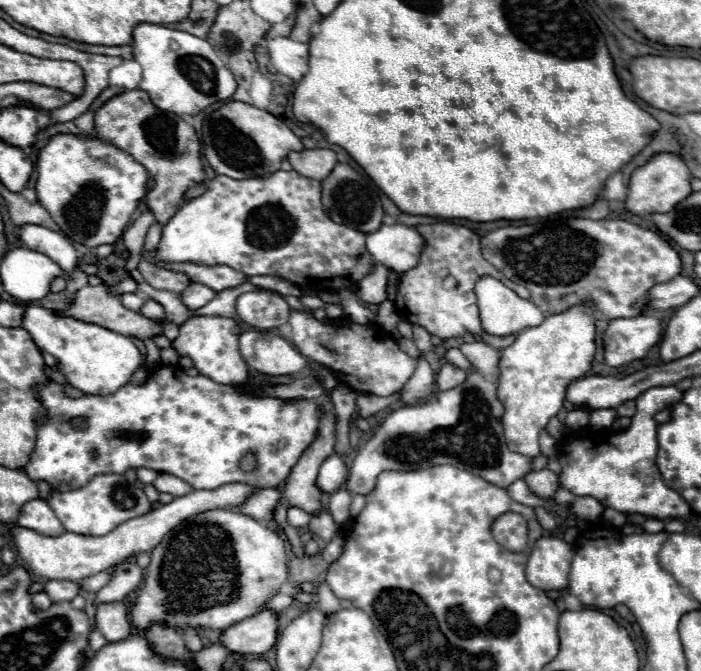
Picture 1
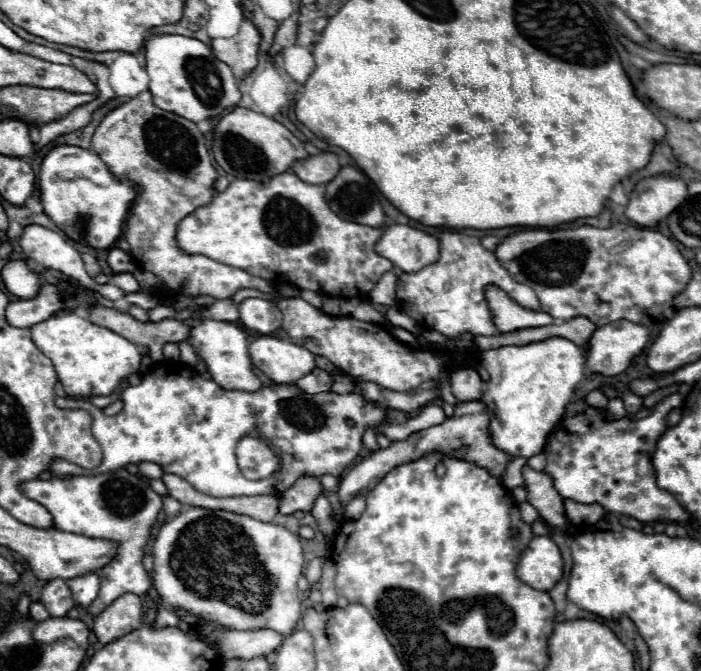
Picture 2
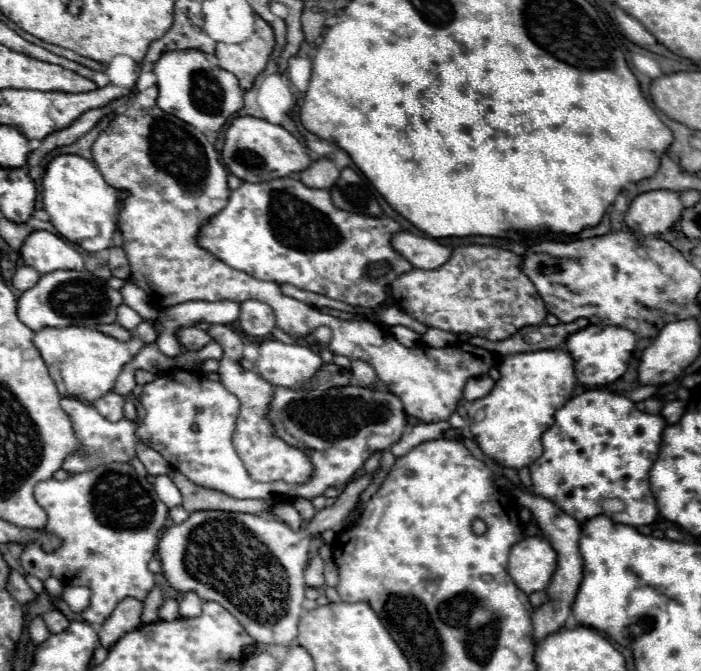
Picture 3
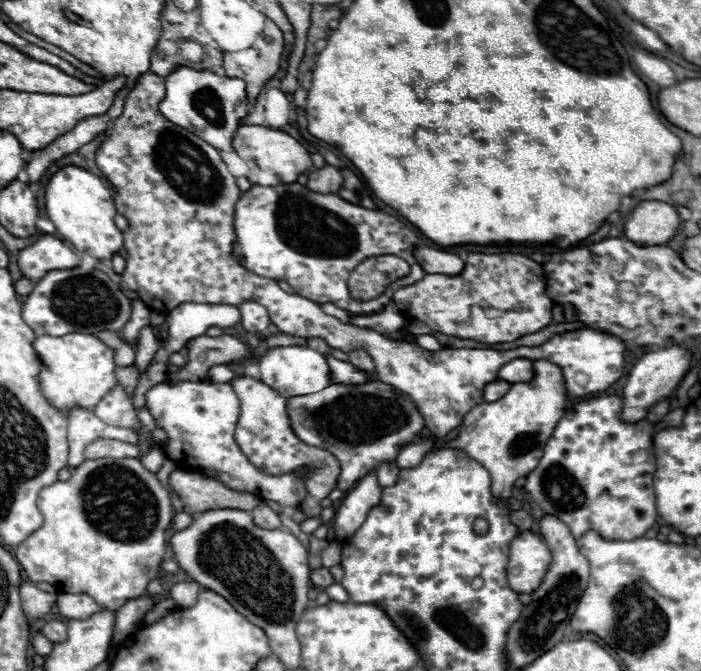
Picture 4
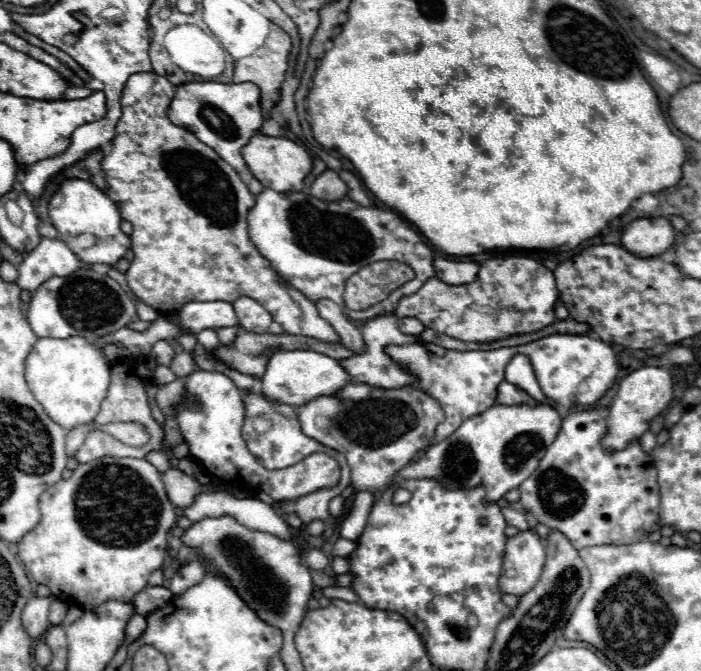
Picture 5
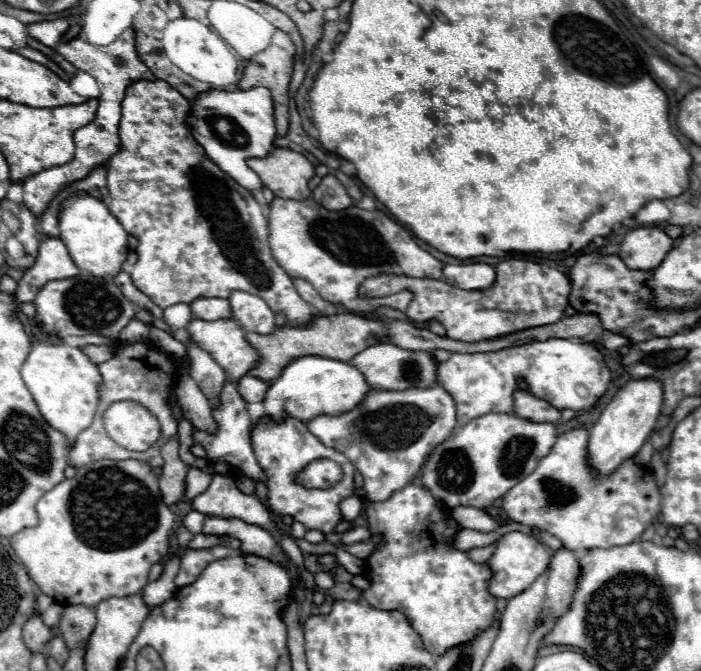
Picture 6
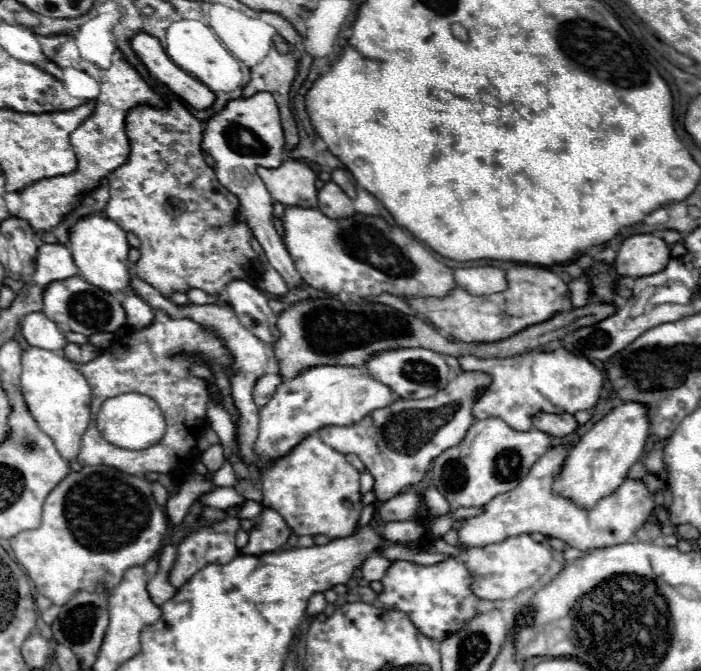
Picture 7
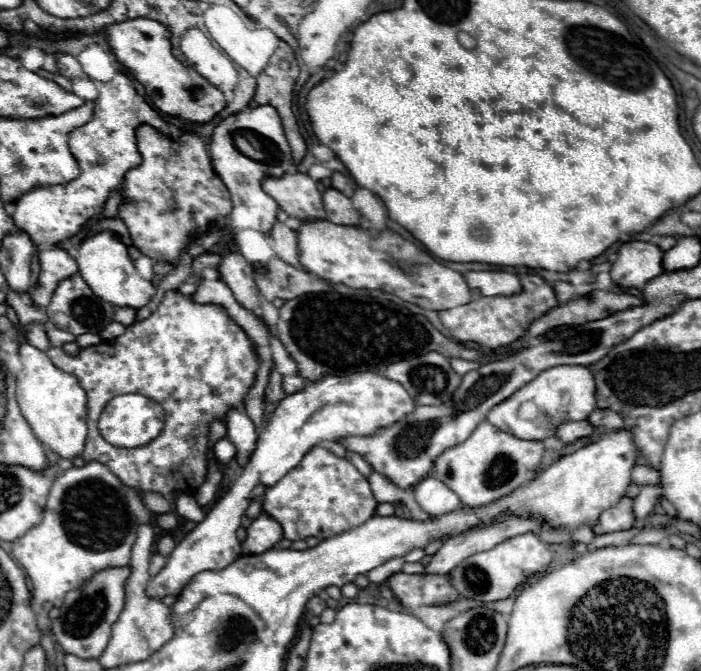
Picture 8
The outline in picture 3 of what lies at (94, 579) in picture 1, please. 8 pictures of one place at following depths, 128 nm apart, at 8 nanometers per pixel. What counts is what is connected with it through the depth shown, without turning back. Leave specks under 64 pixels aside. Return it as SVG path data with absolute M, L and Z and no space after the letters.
M66 586L62 592L62 600L74 614L82 614L90 606L90 590L84 586Z

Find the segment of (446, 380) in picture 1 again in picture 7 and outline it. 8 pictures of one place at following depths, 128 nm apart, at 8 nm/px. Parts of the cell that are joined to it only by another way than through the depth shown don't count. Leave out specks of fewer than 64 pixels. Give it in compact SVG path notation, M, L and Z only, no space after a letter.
M538 414L534 418L534 428L548 432L550 436L564 438L578 428L578 422L572 414Z

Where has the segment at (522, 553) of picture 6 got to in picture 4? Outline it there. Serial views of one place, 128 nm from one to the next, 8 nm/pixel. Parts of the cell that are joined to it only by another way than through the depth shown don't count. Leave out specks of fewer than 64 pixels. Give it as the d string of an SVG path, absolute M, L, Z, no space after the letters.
M526 530L520 532L510 544L508 582L514 592L534 592L550 564L550 550L542 536Z

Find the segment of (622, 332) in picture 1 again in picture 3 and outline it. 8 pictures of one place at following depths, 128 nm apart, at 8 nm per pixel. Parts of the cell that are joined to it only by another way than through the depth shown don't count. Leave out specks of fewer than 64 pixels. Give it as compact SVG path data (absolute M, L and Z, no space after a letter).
M594 324L582 328L580 332L574 332L564 342L564 350L570 352L574 360L576 382L582 386L606 386L618 380L628 368L628 360L634 346L636 346L636 336L630 330L618 326L594 326Z

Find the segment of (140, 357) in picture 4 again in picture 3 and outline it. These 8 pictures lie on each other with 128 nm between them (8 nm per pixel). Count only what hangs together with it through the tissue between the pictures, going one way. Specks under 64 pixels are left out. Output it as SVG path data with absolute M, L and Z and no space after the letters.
M140 322L140 324L138 324L138 328L134 330L134 334L138 334L138 336L142 338L142 342L144 342L144 344L154 344L154 342L156 342L156 338L158 338L158 334L156 334L156 330L152 328L152 324L150 324L150 322Z

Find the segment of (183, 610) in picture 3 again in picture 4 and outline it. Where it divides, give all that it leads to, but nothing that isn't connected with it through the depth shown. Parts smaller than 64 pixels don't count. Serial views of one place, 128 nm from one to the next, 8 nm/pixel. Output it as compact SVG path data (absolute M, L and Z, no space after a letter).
M184 580L172 586L170 590L170 598L180 606L180 608L190 608L196 602L200 584L196 584L194 580Z

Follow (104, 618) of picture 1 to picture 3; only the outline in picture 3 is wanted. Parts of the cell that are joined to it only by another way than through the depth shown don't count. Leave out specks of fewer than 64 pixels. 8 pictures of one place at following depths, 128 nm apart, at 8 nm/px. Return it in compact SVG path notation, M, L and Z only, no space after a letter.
M124 598L114 608L110 618L102 624L100 644L104 648L110 648L112 644L116 644L116 640L120 640L120 636L136 630L140 626L140 614L142 614L142 602L136 598Z

